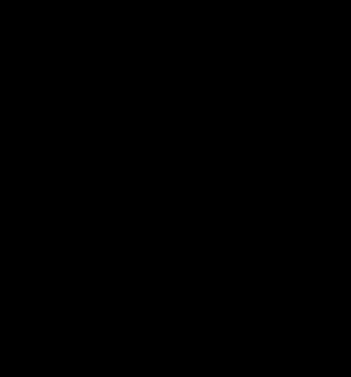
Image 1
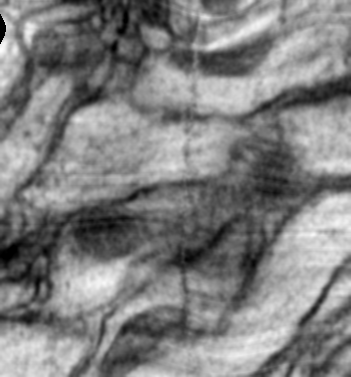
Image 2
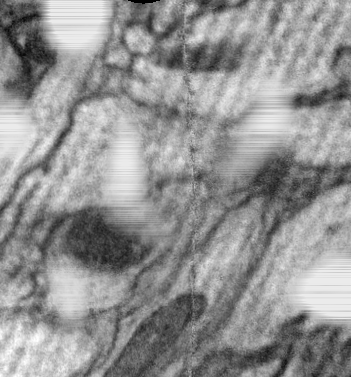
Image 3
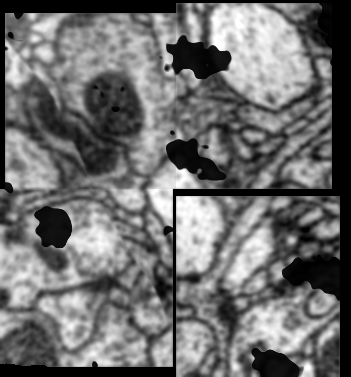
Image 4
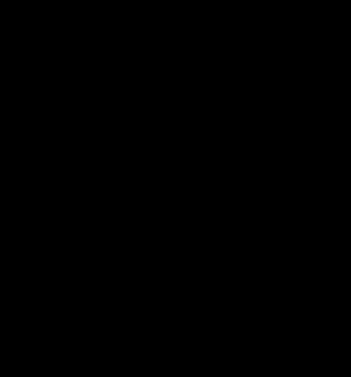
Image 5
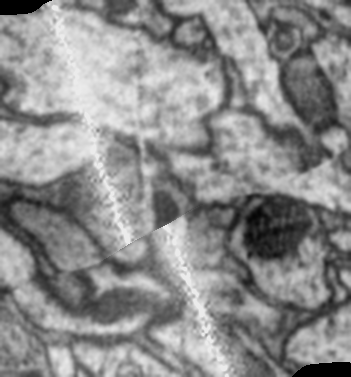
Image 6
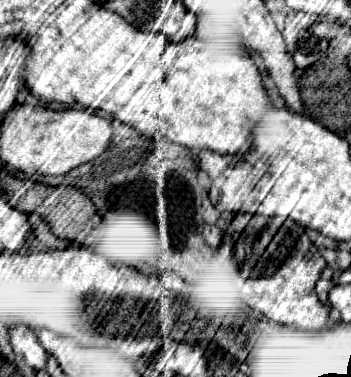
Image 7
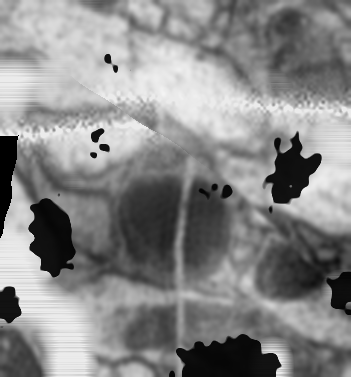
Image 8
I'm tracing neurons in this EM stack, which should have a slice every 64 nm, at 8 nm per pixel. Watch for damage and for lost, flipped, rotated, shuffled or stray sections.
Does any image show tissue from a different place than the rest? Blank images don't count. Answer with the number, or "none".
4

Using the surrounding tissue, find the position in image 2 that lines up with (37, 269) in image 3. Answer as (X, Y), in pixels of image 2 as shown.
(40, 274)

